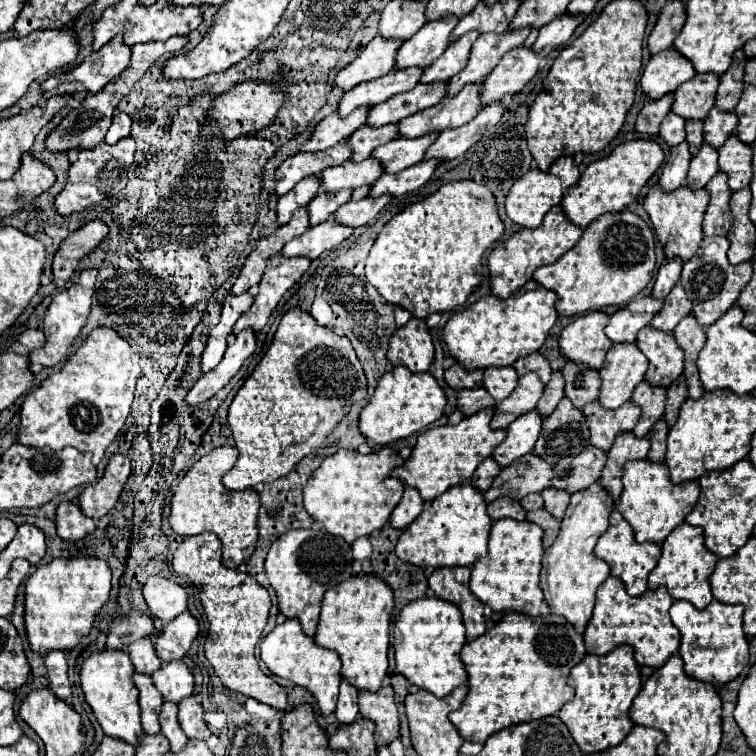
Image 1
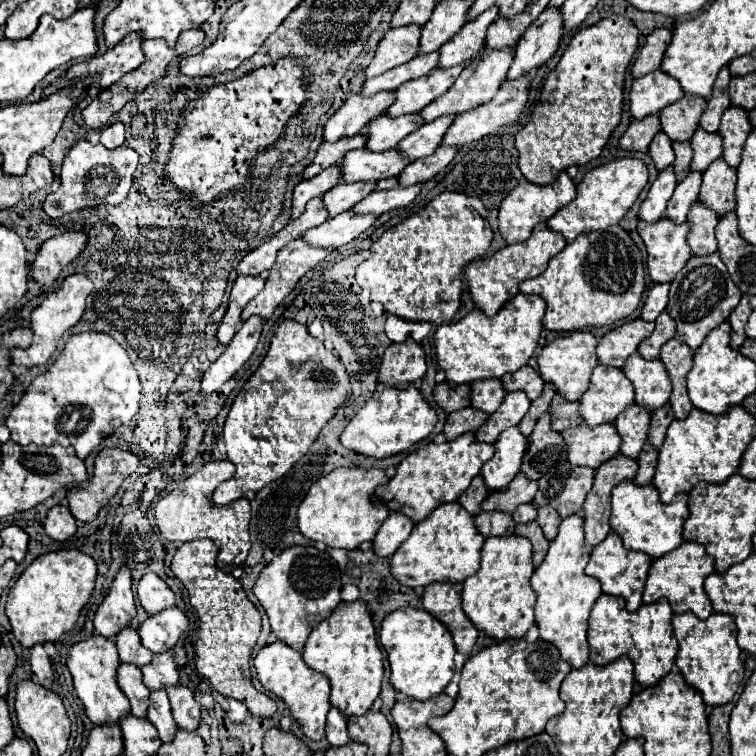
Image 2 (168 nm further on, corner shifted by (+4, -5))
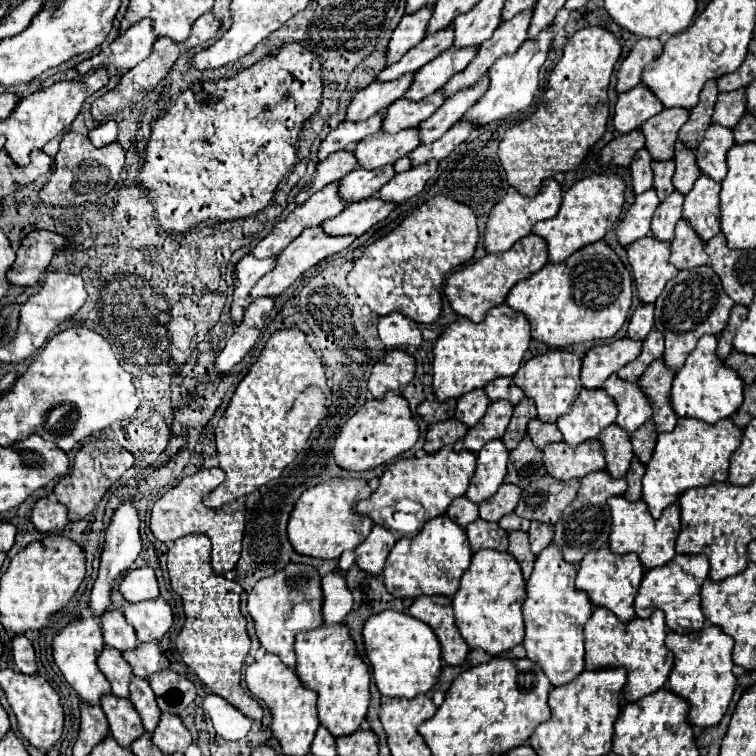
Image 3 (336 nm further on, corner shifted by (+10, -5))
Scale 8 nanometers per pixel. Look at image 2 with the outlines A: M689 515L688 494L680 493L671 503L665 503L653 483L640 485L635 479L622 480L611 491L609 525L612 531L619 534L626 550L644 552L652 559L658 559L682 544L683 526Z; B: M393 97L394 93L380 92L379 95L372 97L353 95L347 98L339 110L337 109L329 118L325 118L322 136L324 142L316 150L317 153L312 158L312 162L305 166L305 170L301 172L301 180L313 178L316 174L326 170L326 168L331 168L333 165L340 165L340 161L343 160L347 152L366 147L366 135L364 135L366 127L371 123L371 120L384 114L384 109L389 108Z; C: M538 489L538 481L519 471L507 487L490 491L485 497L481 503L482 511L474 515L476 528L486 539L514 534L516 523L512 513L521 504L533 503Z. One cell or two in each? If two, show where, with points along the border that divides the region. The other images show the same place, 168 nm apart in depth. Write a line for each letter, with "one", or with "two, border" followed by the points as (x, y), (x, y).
A: one
B: two, border (363, 133), (338, 139), (334, 142), (324, 141)
C: two, border (482, 511), (496, 509), (511, 513)

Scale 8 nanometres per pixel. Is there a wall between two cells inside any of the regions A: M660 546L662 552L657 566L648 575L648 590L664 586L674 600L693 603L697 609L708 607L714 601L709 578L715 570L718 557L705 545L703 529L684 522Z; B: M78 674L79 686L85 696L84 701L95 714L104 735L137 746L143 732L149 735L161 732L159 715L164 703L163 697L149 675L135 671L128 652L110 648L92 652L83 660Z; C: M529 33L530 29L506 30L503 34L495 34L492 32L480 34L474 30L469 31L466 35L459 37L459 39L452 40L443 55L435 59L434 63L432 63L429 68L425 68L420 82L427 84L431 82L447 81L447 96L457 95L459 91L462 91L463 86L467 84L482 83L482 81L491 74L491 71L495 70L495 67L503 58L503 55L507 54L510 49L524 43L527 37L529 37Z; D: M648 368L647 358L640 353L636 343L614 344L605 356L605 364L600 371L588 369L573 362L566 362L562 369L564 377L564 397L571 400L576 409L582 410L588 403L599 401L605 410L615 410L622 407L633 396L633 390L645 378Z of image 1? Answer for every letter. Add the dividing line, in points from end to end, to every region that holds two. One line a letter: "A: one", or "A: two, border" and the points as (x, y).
A: one
B: two, border (134, 670), (131, 679), (137, 689), (140, 722), (141, 728), (144, 731)
C: two, border (479, 33), (471, 45), (468, 60), (464, 67), (446, 80)
D: two, border (598, 371), (599, 385), (598, 399)

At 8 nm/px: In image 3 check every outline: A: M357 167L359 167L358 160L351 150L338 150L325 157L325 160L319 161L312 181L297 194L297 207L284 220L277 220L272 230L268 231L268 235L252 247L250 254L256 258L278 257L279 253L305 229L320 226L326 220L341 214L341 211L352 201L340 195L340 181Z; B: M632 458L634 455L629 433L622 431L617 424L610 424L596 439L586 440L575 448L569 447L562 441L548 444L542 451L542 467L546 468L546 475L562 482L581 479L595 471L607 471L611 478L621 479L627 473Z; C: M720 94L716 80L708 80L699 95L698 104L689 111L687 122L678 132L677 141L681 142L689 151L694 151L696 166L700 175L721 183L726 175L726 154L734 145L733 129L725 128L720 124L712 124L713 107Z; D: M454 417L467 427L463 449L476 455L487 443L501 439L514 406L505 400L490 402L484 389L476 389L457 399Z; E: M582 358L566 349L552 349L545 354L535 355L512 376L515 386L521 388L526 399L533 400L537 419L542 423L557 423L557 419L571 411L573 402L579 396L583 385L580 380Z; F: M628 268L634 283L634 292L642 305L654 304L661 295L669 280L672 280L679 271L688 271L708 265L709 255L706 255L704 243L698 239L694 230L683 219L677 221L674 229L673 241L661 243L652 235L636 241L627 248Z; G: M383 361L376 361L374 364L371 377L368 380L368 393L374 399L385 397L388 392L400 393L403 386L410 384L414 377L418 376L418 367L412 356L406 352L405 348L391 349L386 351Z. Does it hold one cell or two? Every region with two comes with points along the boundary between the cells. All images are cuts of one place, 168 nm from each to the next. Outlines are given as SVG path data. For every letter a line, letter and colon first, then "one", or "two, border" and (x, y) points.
A: two, border (339, 181), (335, 180), (327, 183), (297, 205)
B: two, border (595, 440), (600, 444), (601, 453), (604, 456), (605, 470)
C: two, border (711, 123), (706, 128), (698, 146), (693, 150)
D: two, border (490, 402), (480, 420), (468, 429)
E: one
F: two, border (670, 243), (669, 262), (680, 270)
G: one

